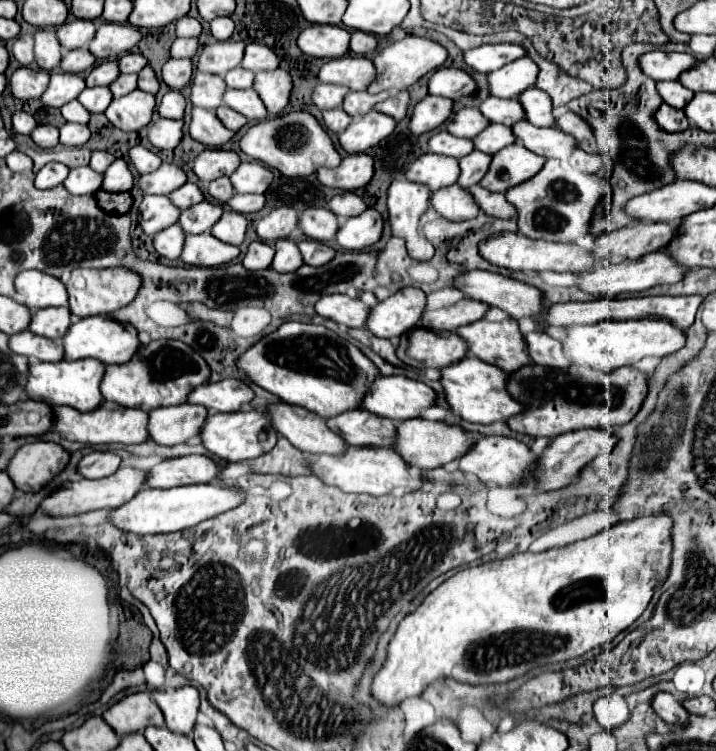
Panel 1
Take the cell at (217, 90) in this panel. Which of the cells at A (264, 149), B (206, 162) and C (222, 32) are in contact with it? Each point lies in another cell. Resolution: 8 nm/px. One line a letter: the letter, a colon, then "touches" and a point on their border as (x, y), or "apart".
A: apart
B: apart
C: apart

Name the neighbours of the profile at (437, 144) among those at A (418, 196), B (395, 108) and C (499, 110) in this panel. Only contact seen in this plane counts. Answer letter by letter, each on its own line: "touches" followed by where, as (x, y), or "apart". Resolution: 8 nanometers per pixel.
A: apart
B: apart
C: apart

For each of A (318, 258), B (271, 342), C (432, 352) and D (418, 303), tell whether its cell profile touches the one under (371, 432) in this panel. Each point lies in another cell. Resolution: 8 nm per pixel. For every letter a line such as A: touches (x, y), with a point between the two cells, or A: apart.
A: apart
B: touches (342, 412)
C: apart
D: apart

